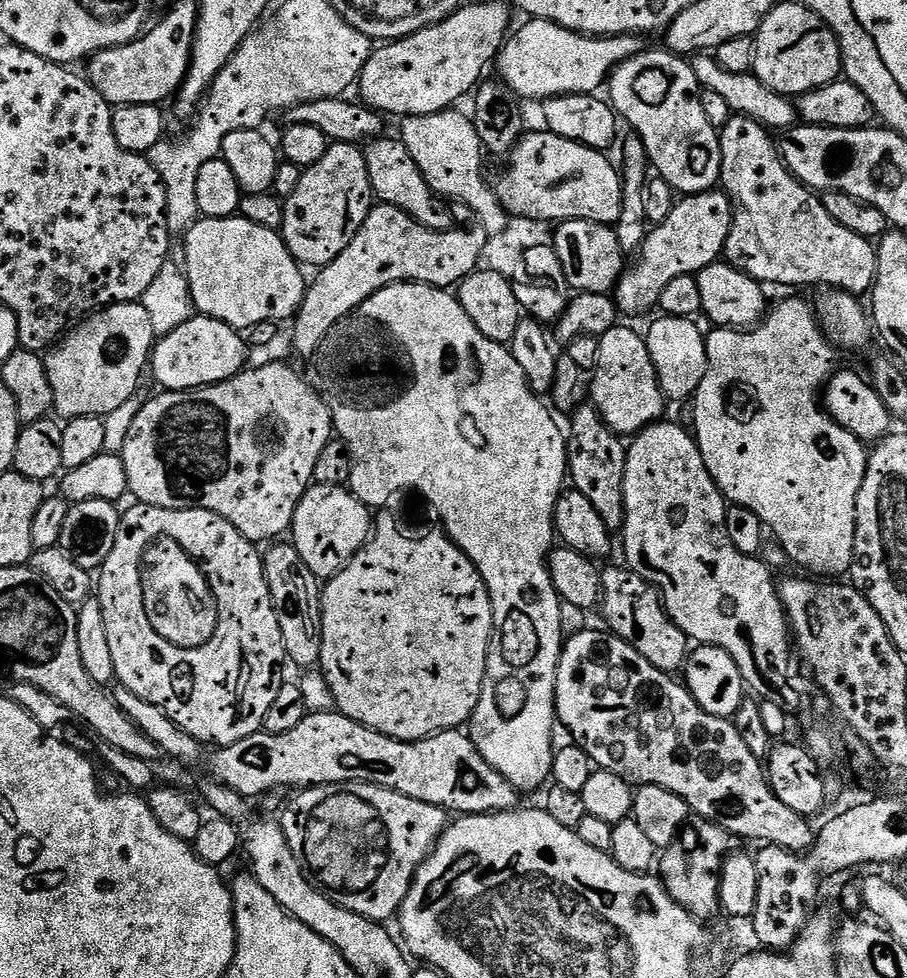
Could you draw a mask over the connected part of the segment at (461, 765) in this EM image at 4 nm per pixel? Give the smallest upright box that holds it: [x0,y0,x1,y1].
[211,710,518,814]

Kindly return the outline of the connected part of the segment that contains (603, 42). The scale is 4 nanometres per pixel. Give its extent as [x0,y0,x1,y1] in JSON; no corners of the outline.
[498,19,642,102]

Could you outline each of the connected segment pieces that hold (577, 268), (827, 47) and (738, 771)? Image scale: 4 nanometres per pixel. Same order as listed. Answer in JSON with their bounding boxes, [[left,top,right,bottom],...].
[[554,220,626,293],[752,2,842,98],[556,630,818,854]]

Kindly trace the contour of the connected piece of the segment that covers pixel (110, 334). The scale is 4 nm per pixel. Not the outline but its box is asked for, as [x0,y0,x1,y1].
[44,303,153,418]

